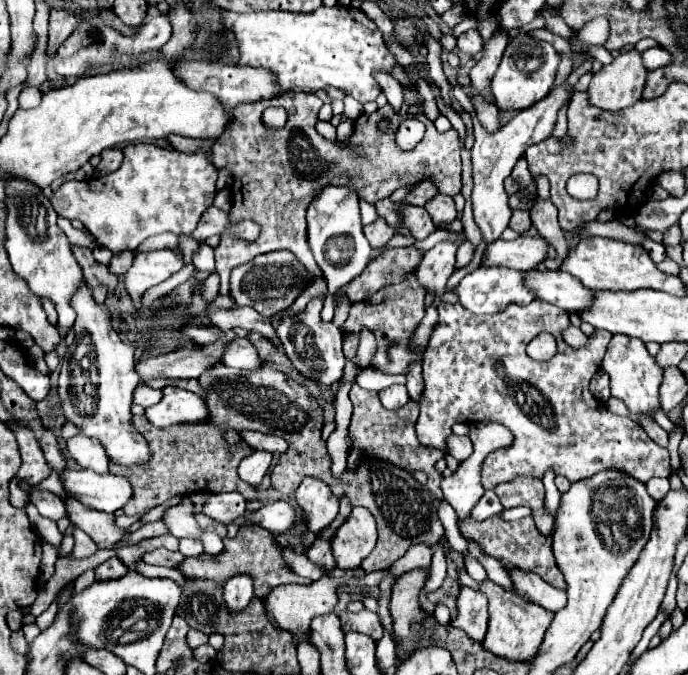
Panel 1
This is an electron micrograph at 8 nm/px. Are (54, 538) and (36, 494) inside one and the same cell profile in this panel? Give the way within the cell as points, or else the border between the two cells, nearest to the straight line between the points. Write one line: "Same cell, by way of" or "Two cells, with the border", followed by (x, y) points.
Two cells, with the border (30, 502), (33, 505), (35, 505), (35, 507), (37, 507), (38, 512), (43, 517), (46, 517), (47, 519), (52, 519), (53, 521), (57, 522)

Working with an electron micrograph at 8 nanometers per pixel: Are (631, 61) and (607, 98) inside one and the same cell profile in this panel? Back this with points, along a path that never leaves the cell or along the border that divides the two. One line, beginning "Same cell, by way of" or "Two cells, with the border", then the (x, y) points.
Same cell, by way of (612, 98)

